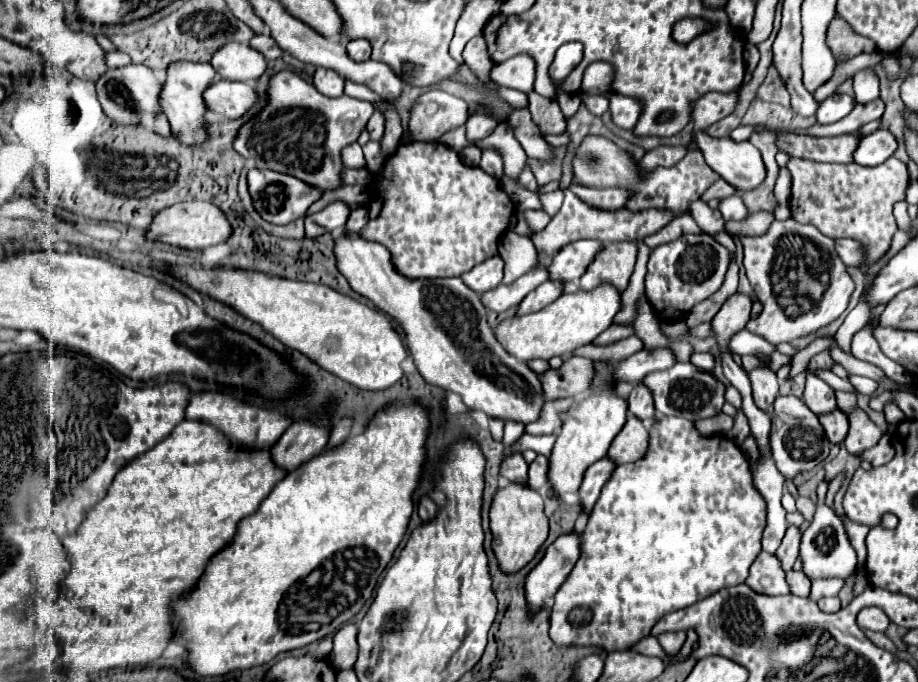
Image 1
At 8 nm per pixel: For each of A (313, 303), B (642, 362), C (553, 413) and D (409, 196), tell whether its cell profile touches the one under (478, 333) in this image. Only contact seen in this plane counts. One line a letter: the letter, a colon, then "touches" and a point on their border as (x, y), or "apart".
A: touches (382, 312)
B: apart
C: touches (539, 416)
D: touches (395, 266)

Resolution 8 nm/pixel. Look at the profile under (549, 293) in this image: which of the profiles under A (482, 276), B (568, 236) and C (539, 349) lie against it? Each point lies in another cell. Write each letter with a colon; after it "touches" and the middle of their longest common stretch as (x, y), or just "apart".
A: apart
B: apart
C: touches (541, 308)

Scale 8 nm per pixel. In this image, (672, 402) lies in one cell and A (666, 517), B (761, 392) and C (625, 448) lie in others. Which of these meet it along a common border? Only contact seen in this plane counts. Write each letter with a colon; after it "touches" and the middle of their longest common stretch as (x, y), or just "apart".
A: touches (670, 415)
B: apart
C: apart

